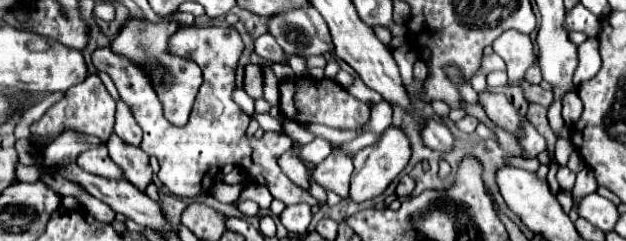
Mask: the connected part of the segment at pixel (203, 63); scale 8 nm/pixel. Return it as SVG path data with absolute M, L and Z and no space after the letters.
M184 26L180 28L180 32L176 32L176 36L172 36L170 48L172 52L188 54L204 72L204 82L198 90L190 120L182 128L172 126L164 120L162 104L158 102L158 96L152 90L150 80L142 68L124 60L124 56L112 54L110 48L102 48L92 54L94 66L112 76L120 98L130 106L136 122L144 130L140 148L146 154L158 158L160 182L180 198L194 198L198 194L208 194L222 166L232 164L240 166L246 178L266 186L270 194L286 206L300 202L306 202L310 206L320 204L306 188L288 180L278 166L278 156L282 156L290 148L290 138L286 134L266 132L258 140L254 136L246 136L250 116L232 100L232 92L236 88L236 68L244 52L244 42L238 30L234 26Z

